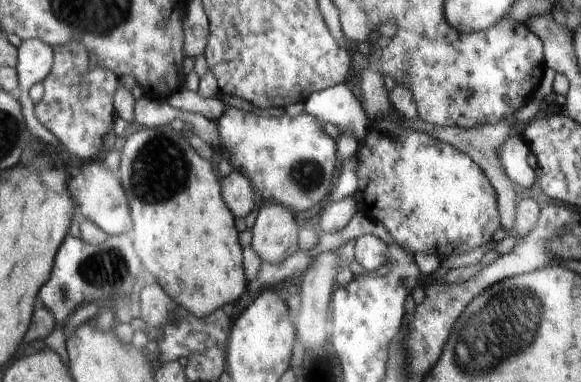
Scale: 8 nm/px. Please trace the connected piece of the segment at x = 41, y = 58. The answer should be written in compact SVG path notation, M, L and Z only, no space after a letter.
M32 38L22 40L17 48L16 71L19 81L19 101L28 130L45 142L57 146L59 140L36 118L29 90L34 83L43 82L53 68L53 49L44 40Z

